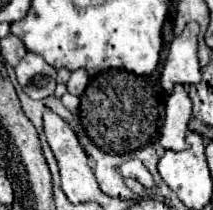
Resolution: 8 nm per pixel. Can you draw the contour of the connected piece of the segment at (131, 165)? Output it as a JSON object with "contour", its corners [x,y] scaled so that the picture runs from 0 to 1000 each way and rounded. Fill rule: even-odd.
{"contour":[[[601,757],[592,776],[573,776],[573,786],[554,795],[554,824],[563,824],[573,843],[620,843],[620,852],[638,852],[638,862],[667,871],[676,890],[723,890],[714,833],[685,814],[685,795],[676,795],[648,757]]]}

